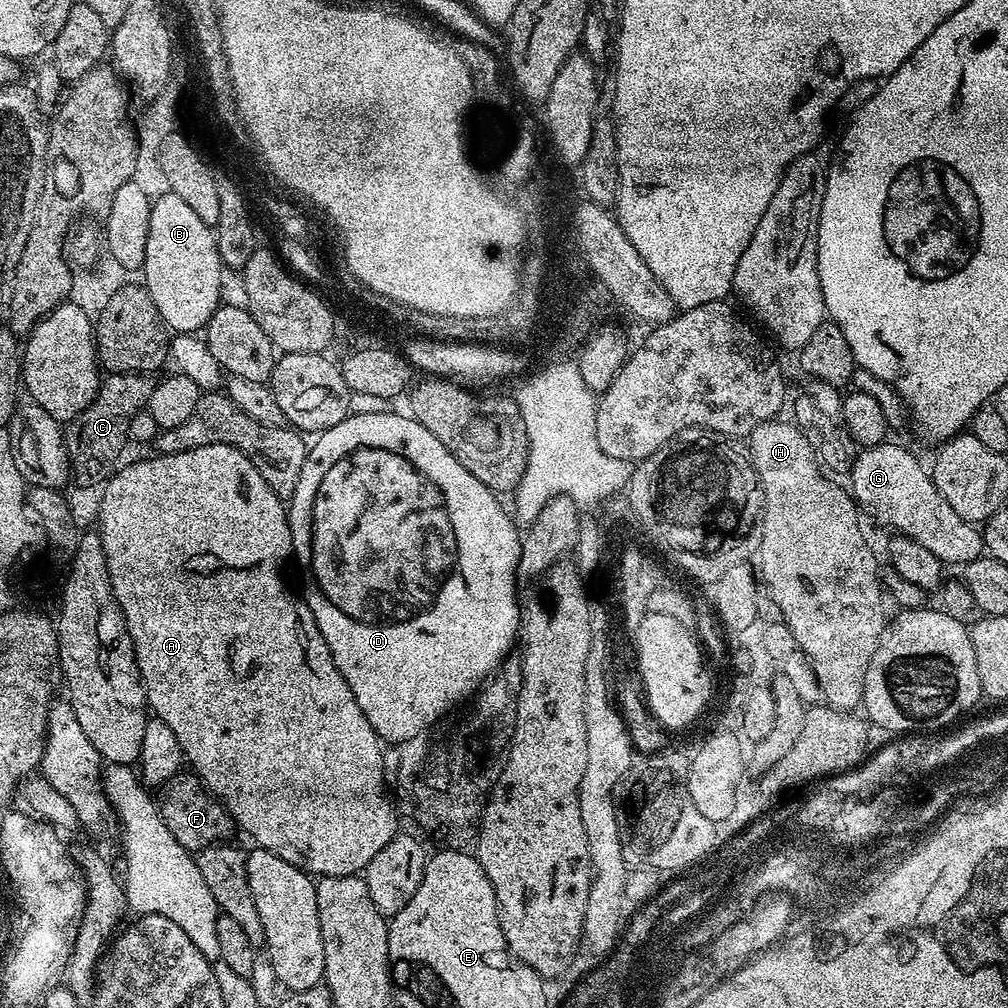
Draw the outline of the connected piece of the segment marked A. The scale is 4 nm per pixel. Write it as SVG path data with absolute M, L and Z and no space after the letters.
M225 444L198 446L198 450L174 454L152 454L149 460L136 460L125 468L124 465L117 467L102 491L98 525L102 550L106 554L114 598L126 618L130 642L134 642L134 654L151 715L170 726L174 738L178 738L178 746L184 751L185 761L189 765L192 763L191 771L224 805L235 827L239 831L241 828L255 847L270 850L270 854L278 854L278 858L286 858L290 866L298 866L316 878L363 873L370 858L398 835L396 812L384 783L385 749L374 726L366 722L366 714L362 714L358 702L354 702L346 678L342 678L338 666L334 666L330 646L326 646L326 638L322 638L308 603L297 593L295 596L284 581L284 563L292 556L292 535L285 501L266 486L266 478L258 474L254 462L250 462L242 450Z

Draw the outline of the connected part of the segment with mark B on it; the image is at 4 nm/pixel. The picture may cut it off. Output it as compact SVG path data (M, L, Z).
M165 191L164 196L156 196L150 210L150 238L146 238L146 258L142 269L142 283L148 289L150 298L158 310L161 320L173 333L199 333L207 329L208 320L222 303L220 297L220 272L222 265L215 231L178 194Z

